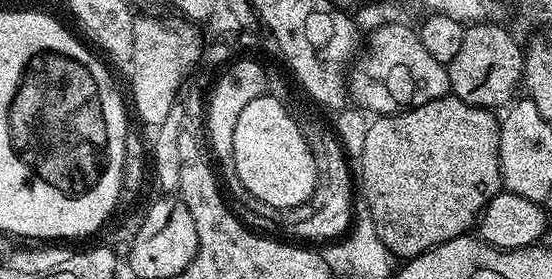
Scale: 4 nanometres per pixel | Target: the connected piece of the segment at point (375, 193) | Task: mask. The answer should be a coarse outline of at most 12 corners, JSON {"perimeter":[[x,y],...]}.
{"perimeter":[[448,95],[367,126],[363,193],[410,259],[501,191],[499,121]]}

